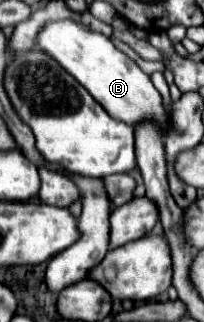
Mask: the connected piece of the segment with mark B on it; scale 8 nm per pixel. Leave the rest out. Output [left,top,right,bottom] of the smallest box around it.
[36,19,168,127]

